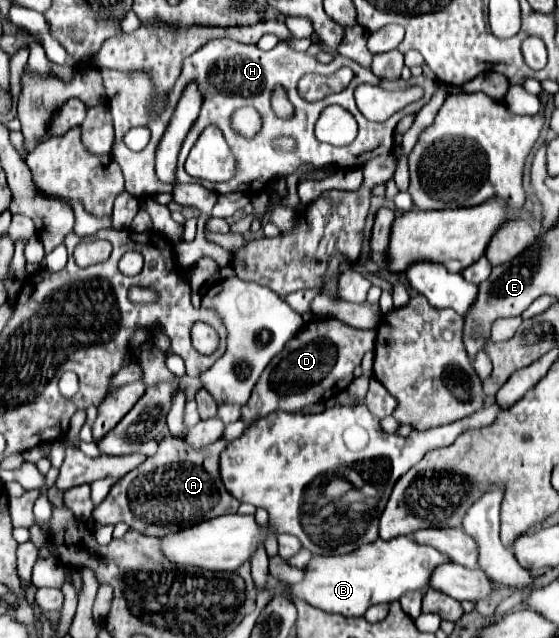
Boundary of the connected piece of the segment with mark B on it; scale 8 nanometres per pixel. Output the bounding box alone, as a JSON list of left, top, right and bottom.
[289,537,449,617]

